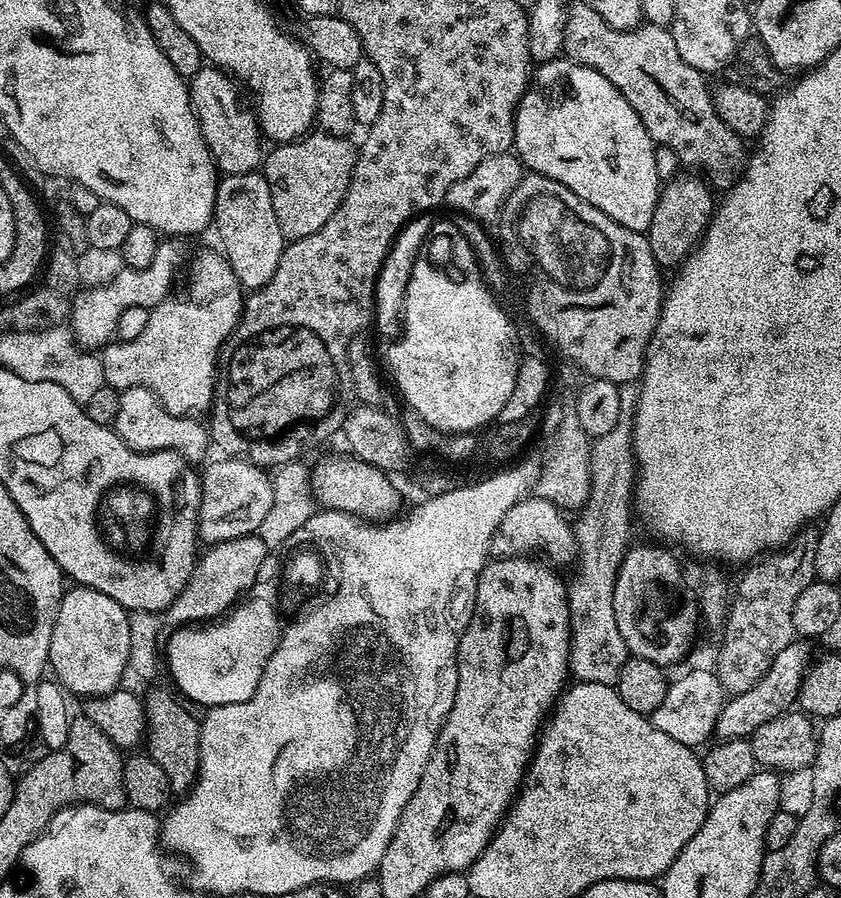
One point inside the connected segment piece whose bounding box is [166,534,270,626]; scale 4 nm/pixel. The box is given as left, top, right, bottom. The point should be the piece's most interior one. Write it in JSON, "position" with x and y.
{"position":[221,576]}

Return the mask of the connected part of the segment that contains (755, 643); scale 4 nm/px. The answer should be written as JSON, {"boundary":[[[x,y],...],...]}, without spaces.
{"boundary":[[[805,526],[796,533],[792,543],[769,551],[743,569],[744,577],[734,584],[734,595],[722,625],[724,637],[716,656],[714,671],[725,693],[750,690],[770,670],[774,658],[794,642],[794,602],[816,579],[814,550],[818,532]]]}

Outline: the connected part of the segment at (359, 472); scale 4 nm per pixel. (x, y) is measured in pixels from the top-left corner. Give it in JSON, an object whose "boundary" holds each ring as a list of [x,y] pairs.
{"boundary":[[[360,459],[351,461],[342,463],[340,468],[334,470],[313,471],[315,501],[327,511],[344,512],[370,522],[387,522],[393,519],[401,511],[402,500],[389,479],[391,477],[385,471]]]}

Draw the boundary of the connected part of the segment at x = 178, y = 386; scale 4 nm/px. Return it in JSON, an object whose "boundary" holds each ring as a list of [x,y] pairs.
{"boundary":[[[223,251],[200,252],[188,272],[188,293],[164,300],[151,309],[146,330],[133,340],[116,340],[99,353],[104,382],[111,388],[150,390],[175,416],[207,413],[212,406],[218,375],[218,357],[224,342],[244,311],[245,289],[232,272]]]}

